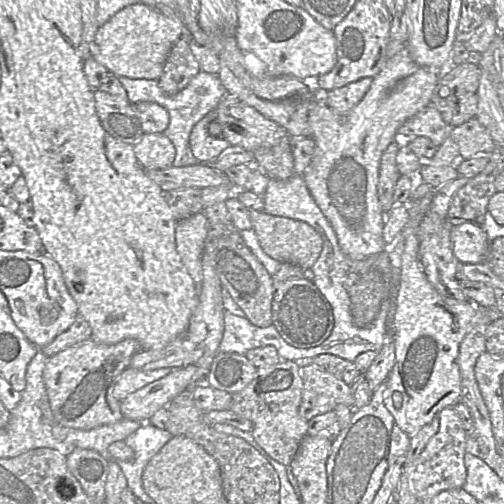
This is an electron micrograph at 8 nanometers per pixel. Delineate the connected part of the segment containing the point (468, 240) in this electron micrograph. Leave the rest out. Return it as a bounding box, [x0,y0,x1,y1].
[450,222,491,264]

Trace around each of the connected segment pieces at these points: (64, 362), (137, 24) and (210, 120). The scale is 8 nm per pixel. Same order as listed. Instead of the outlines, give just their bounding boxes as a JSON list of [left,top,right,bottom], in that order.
[[44,338,142,430],[92,2,184,80],[189,110,231,163]]

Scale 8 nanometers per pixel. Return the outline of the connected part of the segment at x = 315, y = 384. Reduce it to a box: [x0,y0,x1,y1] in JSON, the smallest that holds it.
[299,362,353,421]

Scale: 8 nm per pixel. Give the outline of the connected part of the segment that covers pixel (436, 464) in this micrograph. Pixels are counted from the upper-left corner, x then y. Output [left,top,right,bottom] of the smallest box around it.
[410,406,468,500]

